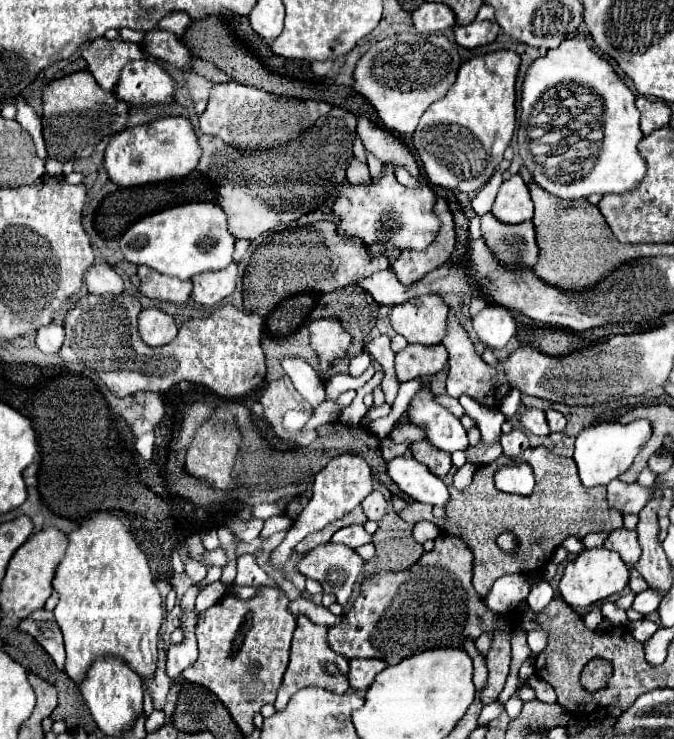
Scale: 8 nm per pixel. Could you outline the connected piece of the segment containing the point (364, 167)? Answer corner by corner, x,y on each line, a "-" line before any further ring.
356,156
350,158
352,162
348,164
348,170
346,170
346,180
352,182
352,184
358,184
358,182
368,182
370,178
370,172
368,172
368,164
360,162

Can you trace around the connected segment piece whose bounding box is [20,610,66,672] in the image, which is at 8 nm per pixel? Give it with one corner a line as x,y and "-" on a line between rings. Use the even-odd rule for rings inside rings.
38,610
38,612
30,614
28,618
24,618
20,622
20,630
28,632
30,636
34,636
44,646
44,650
54,658
58,670
64,672
64,662
66,662
64,640
62,640
60,626
56,624
52,612

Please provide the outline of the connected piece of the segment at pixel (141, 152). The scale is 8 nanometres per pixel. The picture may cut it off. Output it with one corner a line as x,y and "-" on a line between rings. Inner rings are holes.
168,116
152,124
116,134
106,148
104,168
114,184
128,188
128,186
154,184
170,178
184,178
198,166
200,156
202,150
190,120
184,116

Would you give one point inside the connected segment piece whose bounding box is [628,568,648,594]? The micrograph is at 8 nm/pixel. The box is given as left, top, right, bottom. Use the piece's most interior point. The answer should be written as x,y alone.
636,584

